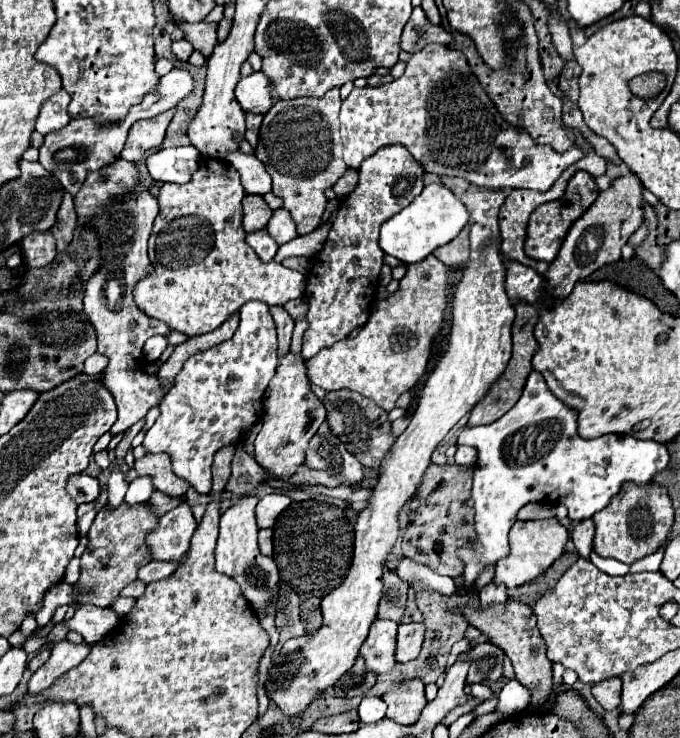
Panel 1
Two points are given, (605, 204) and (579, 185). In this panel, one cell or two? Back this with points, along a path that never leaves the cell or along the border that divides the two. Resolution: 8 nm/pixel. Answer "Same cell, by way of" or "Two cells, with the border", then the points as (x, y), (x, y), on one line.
Two cells, with the border (563, 241), (568, 235), (572, 224), (578, 218), (581, 218), (588, 211), (588, 208), (594, 204), (599, 196), (599, 192)

